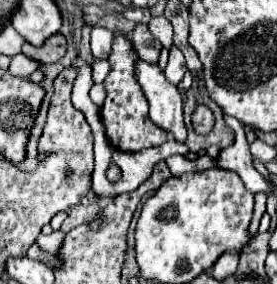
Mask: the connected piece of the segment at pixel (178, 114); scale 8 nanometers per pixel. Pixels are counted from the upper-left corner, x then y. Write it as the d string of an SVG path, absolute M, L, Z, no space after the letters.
M142 58L136 60L134 76L144 90L144 96L150 104L150 120L168 130L174 140L186 140L186 126L182 120L182 100L174 84L170 84L160 70L158 64L144 62Z

